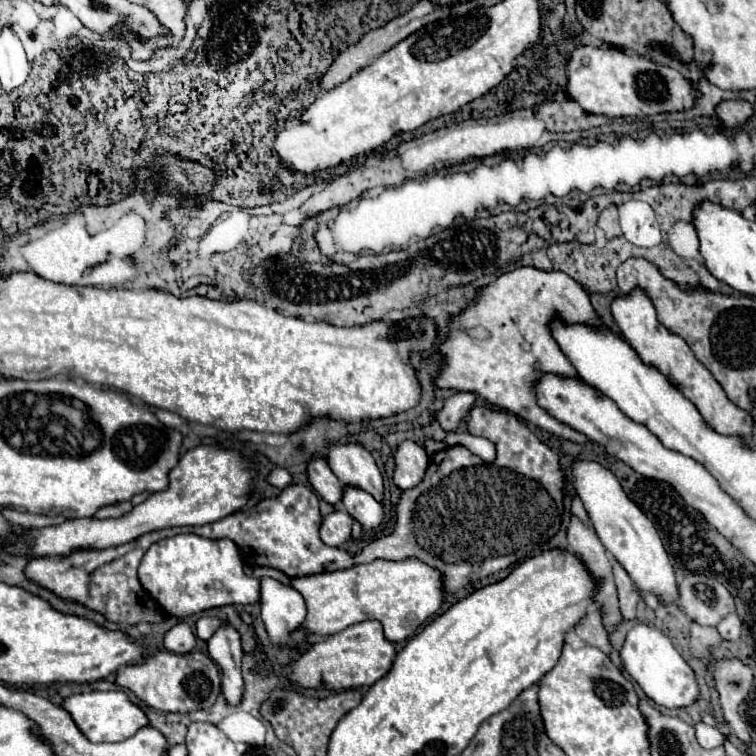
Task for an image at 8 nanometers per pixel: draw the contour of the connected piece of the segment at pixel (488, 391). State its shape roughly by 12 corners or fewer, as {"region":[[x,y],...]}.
{"region":[[560,270],[504,272],[450,316],[438,388],[572,442],[532,392],[578,376],[548,322],[602,324]]}

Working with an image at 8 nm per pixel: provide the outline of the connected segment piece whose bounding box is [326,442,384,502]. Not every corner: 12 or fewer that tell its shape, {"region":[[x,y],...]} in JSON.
{"region":[[336,442],[328,466],[382,500],[382,474],[362,444]]}

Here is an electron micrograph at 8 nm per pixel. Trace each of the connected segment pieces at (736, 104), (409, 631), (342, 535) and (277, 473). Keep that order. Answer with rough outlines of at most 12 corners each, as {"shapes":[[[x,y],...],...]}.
{"shapes":[[[724,100],[716,114],[728,128],[754,116],[746,100]],[[410,558],[292,578],[298,632],[378,620],[394,644],[440,610],[440,572]],[[330,512],[320,526],[328,546],[342,546],[350,538],[352,516]],[[274,468],[266,482],[278,488],[290,484],[290,474],[284,468]]]}

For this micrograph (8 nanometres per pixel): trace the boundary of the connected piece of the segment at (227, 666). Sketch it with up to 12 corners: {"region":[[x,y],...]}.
{"region":[[224,622],[208,640],[230,704],[242,698],[240,634]]}

